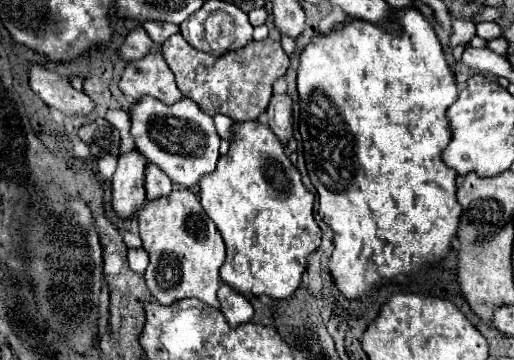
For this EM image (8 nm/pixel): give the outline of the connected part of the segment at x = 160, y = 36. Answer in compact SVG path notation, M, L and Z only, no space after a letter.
M146 20L146 22L142 22L142 26L148 32L148 36L152 36L152 42L158 44L158 46L166 38L170 38L172 34L176 34L180 30L176 24L170 24L170 22L154 22L154 20Z

